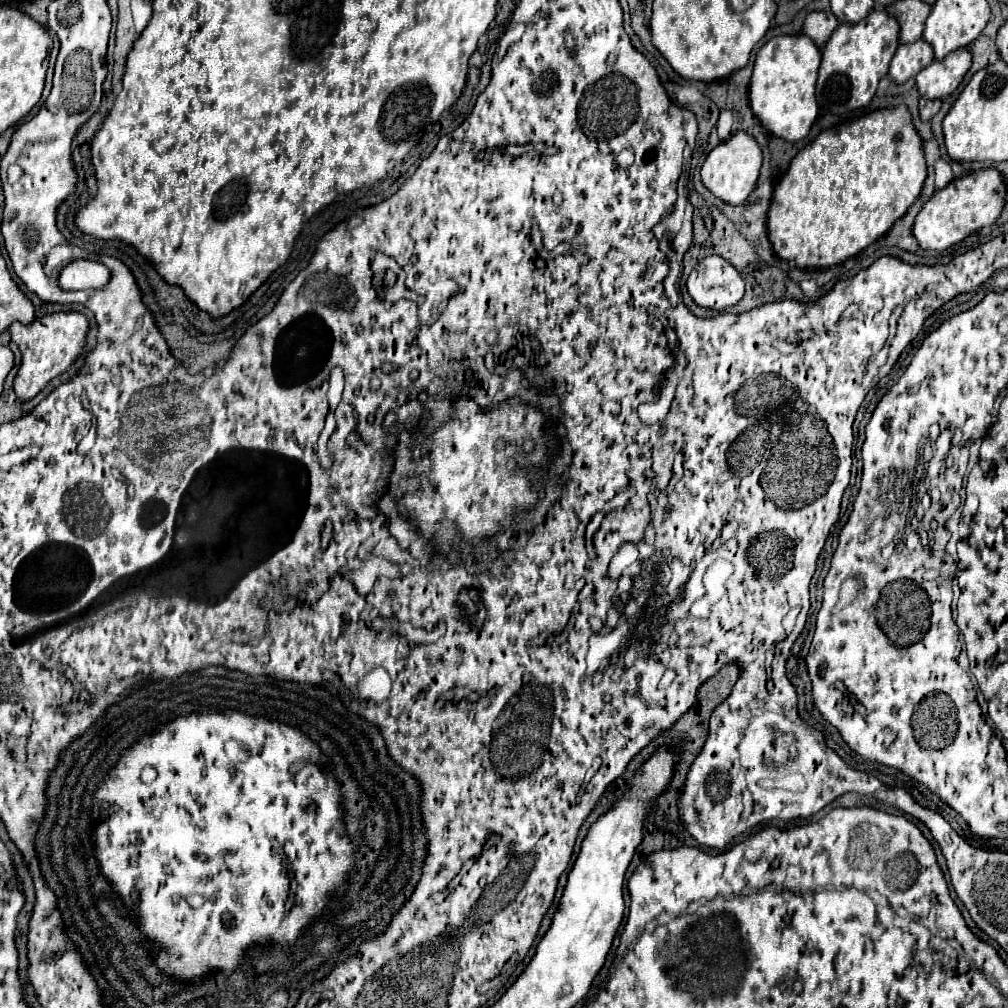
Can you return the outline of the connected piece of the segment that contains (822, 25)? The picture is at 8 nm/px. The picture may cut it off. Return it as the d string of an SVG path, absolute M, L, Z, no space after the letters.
M813 11L807 15L807 19L803 23L803 35L811 37L813 43L821 49L829 41L829 37L837 25L839 25L839 21L831 11Z

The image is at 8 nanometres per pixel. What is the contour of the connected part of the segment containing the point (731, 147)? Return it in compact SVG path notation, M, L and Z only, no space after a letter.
M739 131L729 141L719 143L707 155L707 159L701 167L701 181L723 203L741 205L749 197L749 193L755 189L759 169L761 169L761 149L759 149L757 141L749 133Z

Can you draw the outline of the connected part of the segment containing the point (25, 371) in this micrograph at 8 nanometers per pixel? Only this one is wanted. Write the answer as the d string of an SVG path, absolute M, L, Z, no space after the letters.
M69 311L69 313L53 313L45 315L41 319L35 319L29 325L13 323L9 327L11 339L17 343L23 361L15 375L15 393L21 401L33 399L51 379L59 377L63 371L67 371L77 355L81 353L87 337L87 319L81 313Z

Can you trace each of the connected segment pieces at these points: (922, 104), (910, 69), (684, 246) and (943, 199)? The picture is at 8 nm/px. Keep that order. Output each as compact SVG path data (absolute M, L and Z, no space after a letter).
M921 99L921 101L919 101L919 115L921 115L921 119L923 119L923 121L929 121L929 119L939 111L939 105L941 105L939 99L937 99L937 101Z
M923 39L909 45L899 45L889 65L889 77L895 83L905 83L911 77L915 77L923 67L927 67L931 61L933 61L933 49L925 45Z
M689 203L685 210L685 216L679 233L673 237L671 247L675 251L677 260L682 263L683 257L689 249L693 239L693 207Z
M981 169L971 175L965 175L961 179L953 179L945 189L939 189L919 211L913 225L913 235L919 241L921 249L931 251L943 251L959 241L963 241L967 235L979 231L981 227L987 227L995 223L999 217L1003 205L1007 199L1007 187L997 173L997 169Z

